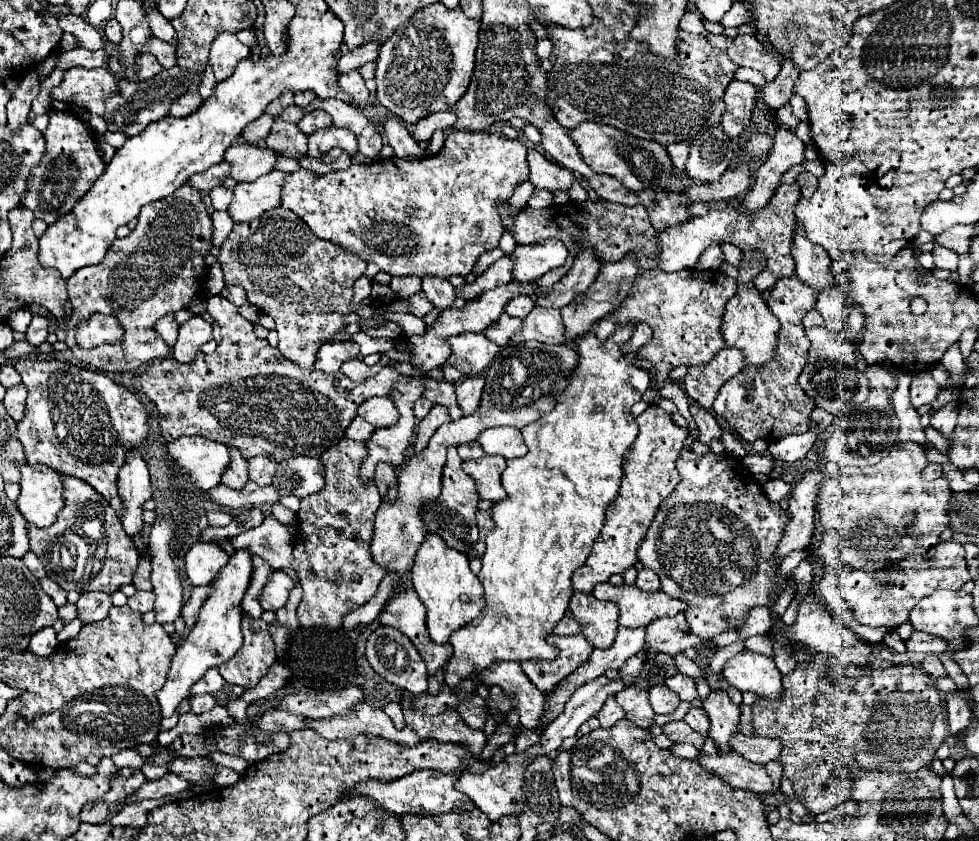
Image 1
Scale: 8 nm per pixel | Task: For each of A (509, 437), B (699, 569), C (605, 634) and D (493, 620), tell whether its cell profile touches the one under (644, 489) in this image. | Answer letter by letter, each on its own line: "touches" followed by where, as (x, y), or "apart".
A: apart
B: touches (660, 504)
C: touches (583, 592)
D: touches (608, 505)

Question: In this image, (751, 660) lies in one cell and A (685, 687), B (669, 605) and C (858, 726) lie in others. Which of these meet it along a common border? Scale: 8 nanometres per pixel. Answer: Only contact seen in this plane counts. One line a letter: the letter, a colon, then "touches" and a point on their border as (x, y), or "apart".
A: apart
B: apart
C: touches (774, 699)

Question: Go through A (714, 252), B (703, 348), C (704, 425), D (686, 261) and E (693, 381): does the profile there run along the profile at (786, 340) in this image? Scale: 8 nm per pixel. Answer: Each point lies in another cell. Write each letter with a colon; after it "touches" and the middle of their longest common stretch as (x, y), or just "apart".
A: apart
B: apart
C: touches (715, 415)
D: touches (784, 276)
E: touches (721, 387)

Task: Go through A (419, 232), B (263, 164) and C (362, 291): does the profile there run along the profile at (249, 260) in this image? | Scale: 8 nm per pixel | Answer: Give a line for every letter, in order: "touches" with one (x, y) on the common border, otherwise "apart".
A: touches (319, 236)
B: apart
C: touches (353, 288)

